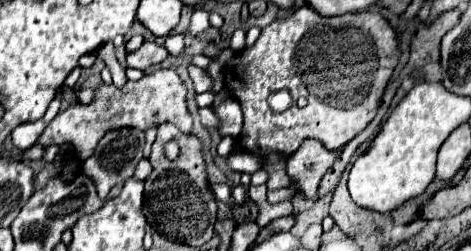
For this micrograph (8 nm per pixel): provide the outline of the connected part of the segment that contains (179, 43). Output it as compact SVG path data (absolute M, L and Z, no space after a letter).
M170 35L164 43L164 47L168 49L170 55L182 55L184 49L186 49L186 43L184 43L184 37L182 35Z

